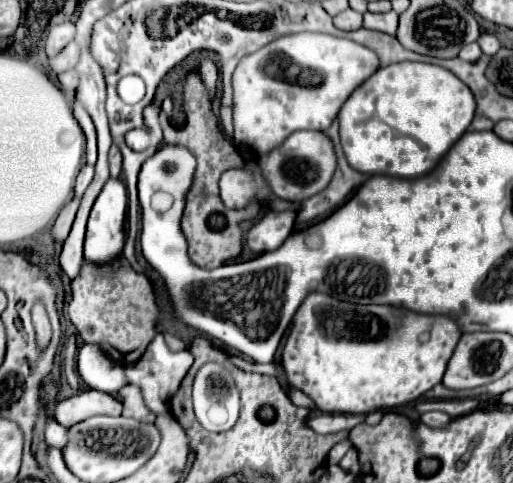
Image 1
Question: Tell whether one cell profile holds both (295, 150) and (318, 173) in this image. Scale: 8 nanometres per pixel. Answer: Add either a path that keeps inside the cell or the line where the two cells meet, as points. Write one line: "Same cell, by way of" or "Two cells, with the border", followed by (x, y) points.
Same cell, by way of (313, 156)

